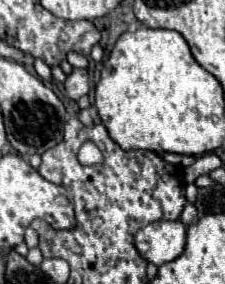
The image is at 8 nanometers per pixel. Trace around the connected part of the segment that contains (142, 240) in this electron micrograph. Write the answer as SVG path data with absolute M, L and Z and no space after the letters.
M158 220L140 228L134 242L148 262L162 266L182 254L186 244L186 226L180 220Z

